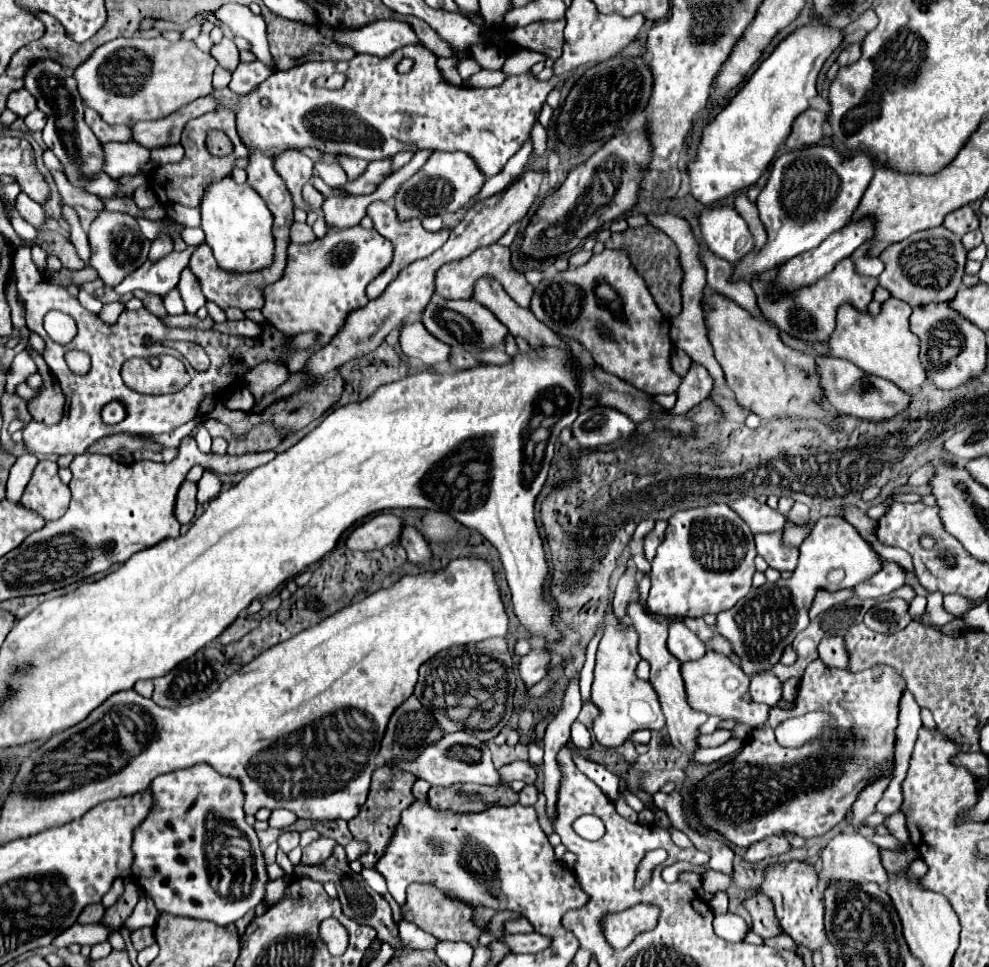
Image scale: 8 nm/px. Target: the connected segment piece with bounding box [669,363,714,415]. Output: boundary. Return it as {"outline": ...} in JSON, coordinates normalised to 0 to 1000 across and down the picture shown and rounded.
{"outline":[[[700,375],[698,384],[694,386],[694,390],[690,392],[690,396],[684,404],[686,415],[676,426],[679,429],[694,427],[696,423],[700,423],[702,419],[706,419],[708,415],[712,415],[716,411],[716,406],[720,404],[720,398],[722,398],[722,392],[714,384],[714,380],[710,380],[706,375]]]}

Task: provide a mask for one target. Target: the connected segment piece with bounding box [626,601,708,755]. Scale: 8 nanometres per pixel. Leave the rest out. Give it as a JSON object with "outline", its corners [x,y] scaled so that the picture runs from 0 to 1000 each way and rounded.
{"outline":[[[639,622],[635,624],[633,628],[633,634],[639,642],[639,648],[643,650],[645,655],[645,675],[649,681],[653,681],[657,686],[657,708],[661,710],[663,719],[665,719],[665,725],[669,729],[669,737],[673,741],[673,752],[671,752],[671,758],[675,760],[677,768],[688,775],[688,777],[694,777],[696,781],[700,781],[706,770],[704,770],[704,762],[706,762],[706,752],[716,744],[716,739],[708,737],[708,735],[702,735],[696,727],[694,727],[694,715],[692,715],[692,704],[690,704],[690,698],[688,698],[688,684],[684,684],[684,679],[679,679],[679,675],[675,675],[675,669],[671,667],[673,659],[675,659],[675,648],[671,644],[665,644],[661,642],[659,638],[655,638],[647,624]]]}

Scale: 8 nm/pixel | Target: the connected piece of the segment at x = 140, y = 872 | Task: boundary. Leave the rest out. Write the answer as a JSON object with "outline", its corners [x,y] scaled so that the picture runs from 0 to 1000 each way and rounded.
{"outline":[[[202,789],[158,804],[154,808],[154,820],[158,824],[158,837],[138,857],[133,899],[140,917],[156,930],[160,942],[231,957],[257,940],[267,930],[271,907],[259,859],[249,851],[245,837],[245,812],[235,804],[218,799],[214,791]]]}

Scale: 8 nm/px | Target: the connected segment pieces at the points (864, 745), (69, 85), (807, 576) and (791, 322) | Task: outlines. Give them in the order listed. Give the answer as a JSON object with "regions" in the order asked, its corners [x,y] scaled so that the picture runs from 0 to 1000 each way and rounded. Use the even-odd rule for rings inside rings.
{"regions":[[[[829,681],[821,684],[821,688],[817,688],[813,694],[803,731],[781,731],[777,746],[760,754],[748,779],[702,812],[700,832],[708,853],[716,859],[726,861],[728,866],[732,866],[732,870],[748,878],[756,878],[764,870],[781,863],[795,866],[797,861],[801,861],[813,868],[833,863],[855,845],[870,818],[882,808],[886,808],[894,799],[894,793],[904,793],[904,766],[910,735],[908,731],[914,715],[916,704],[900,688],[884,688],[882,692],[859,696],[855,692],[841,692],[837,688],[831,688]],[[819,735],[833,735],[841,739],[841,750],[833,756],[833,762],[805,775],[787,770],[783,764],[785,750],[797,741],[815,739]]],[[[53,61],[34,63],[34,67],[26,71],[24,92],[36,100],[40,115],[49,115],[49,127],[42,135],[47,152],[53,154],[53,158],[63,166],[69,187],[77,193],[85,193],[91,181],[103,177],[105,156],[101,146],[85,125],[83,100],[77,92],[77,82],[73,80],[73,73],[61,69]]],[[[831,535],[809,564],[809,578],[801,599],[789,599],[785,603],[772,603],[766,609],[758,609],[752,622],[746,622],[740,630],[726,634],[724,653],[738,663],[740,673],[748,681],[748,690],[756,700],[779,694],[803,659],[817,648],[817,632],[829,609],[859,609],[890,588],[888,574],[855,537]]],[[[853,268],[845,274],[841,282],[831,286],[821,297],[807,299],[799,307],[791,307],[787,311],[768,311],[768,320],[772,322],[770,328],[783,336],[785,340],[813,353],[815,357],[825,355],[837,355],[841,342],[845,340],[845,322],[853,313],[859,313],[868,322],[876,322],[878,313],[882,311],[882,303],[886,299],[888,291],[884,286],[872,286],[866,282],[866,276],[859,268]]]]}

